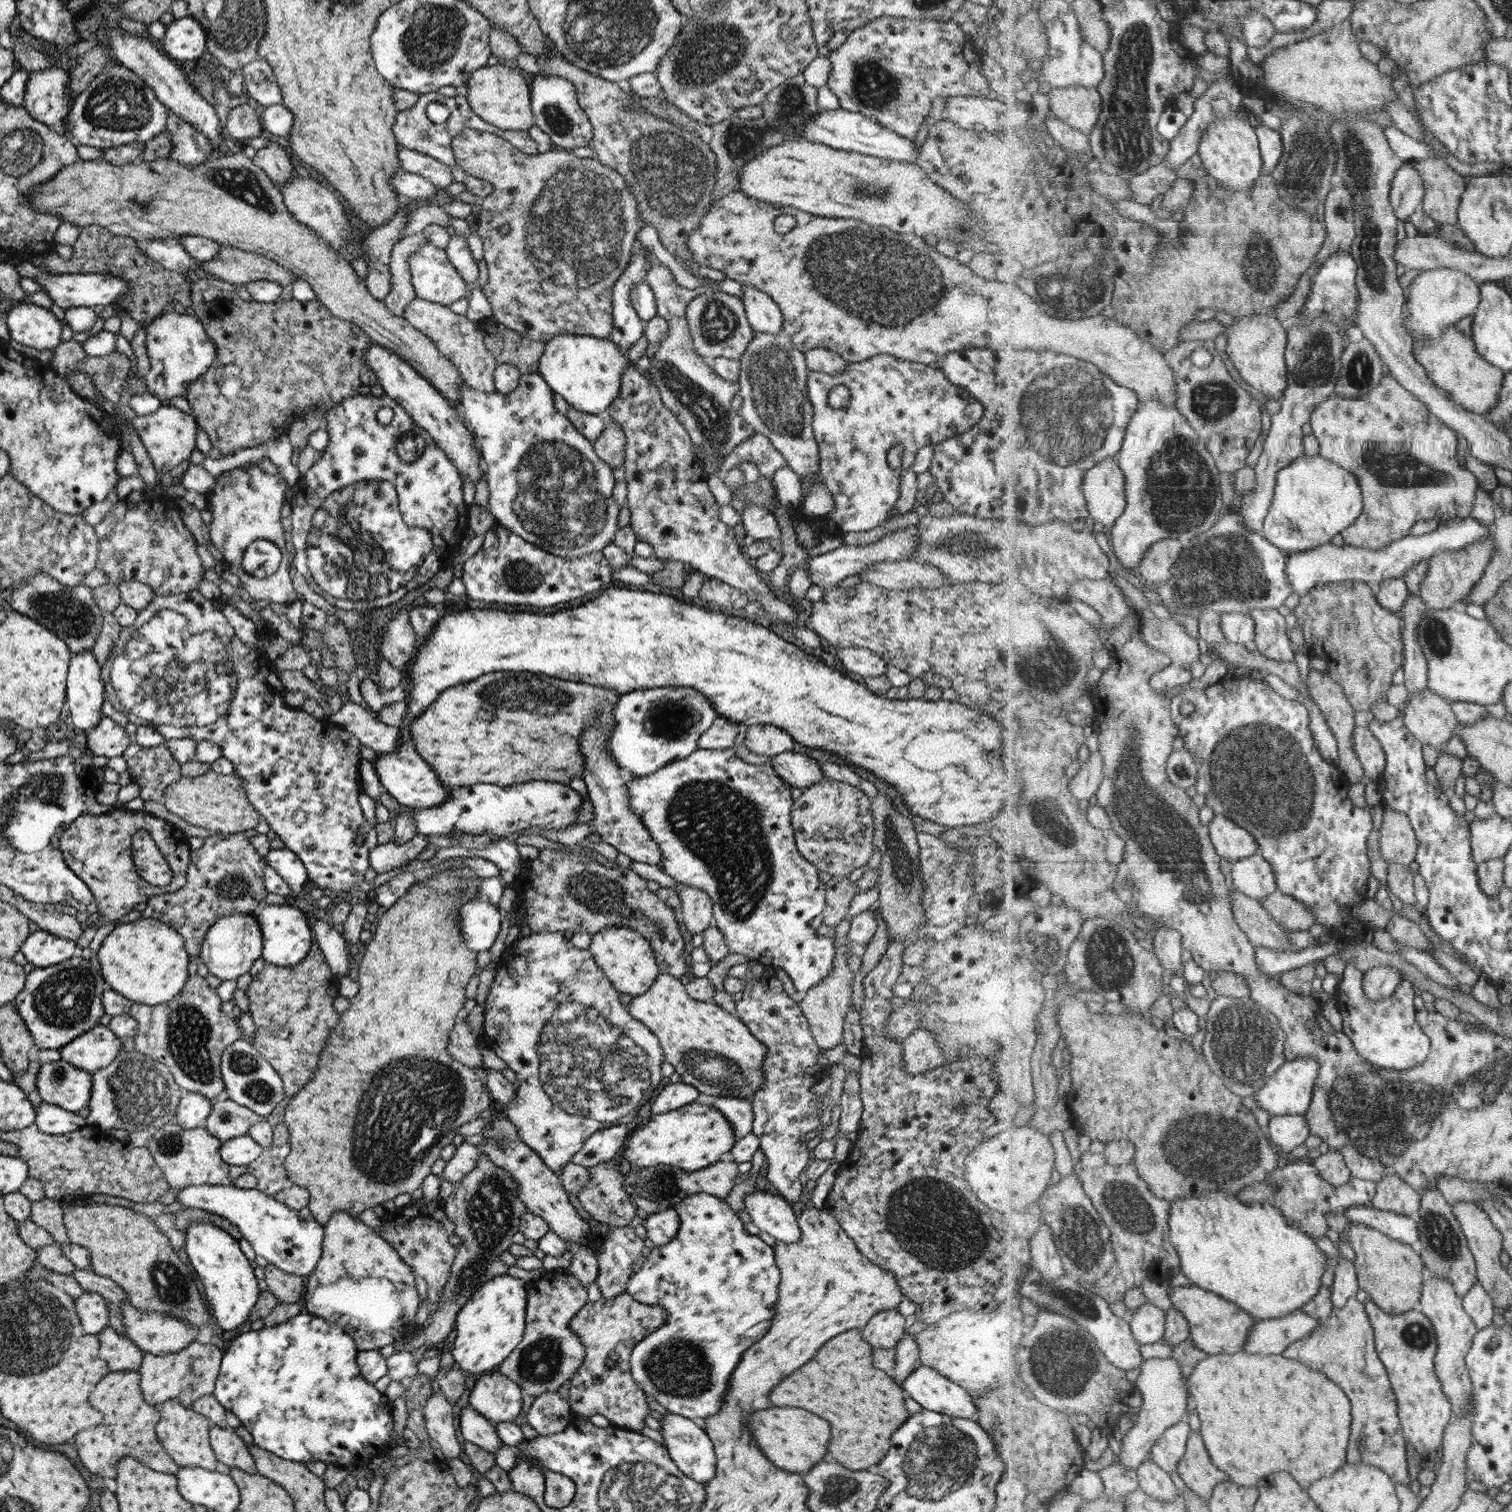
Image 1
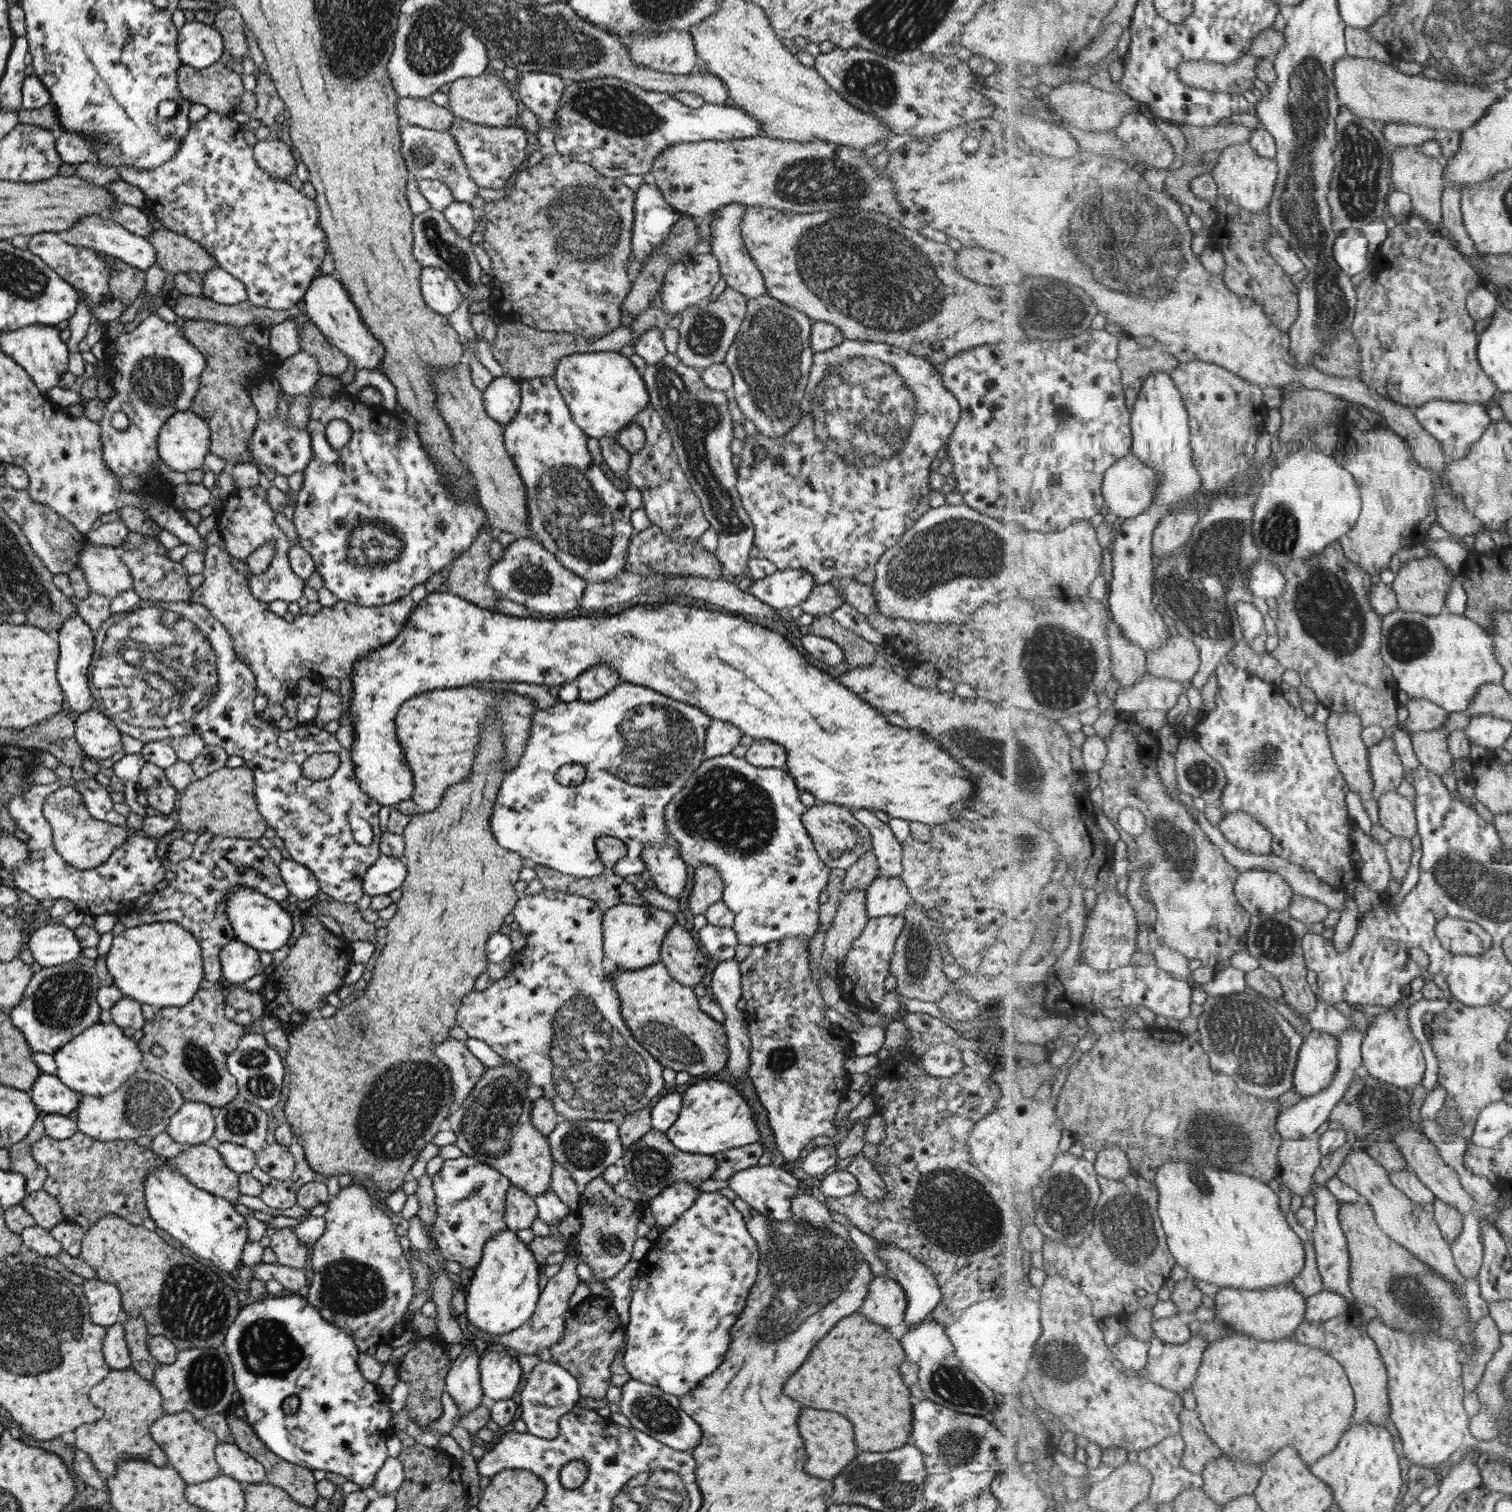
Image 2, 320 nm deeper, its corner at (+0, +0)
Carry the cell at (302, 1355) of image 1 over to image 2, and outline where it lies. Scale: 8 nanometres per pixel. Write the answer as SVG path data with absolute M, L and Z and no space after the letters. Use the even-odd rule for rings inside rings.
M282 1292L279 1295L266 1295L261 1299L251 1299L242 1304L237 1316L233 1319L231 1326L227 1329L224 1336L223 1344L225 1352L227 1353L233 1375L234 1388L240 1394L240 1403L245 1413L245 1422L253 1429L259 1441L268 1448L268 1450L275 1454L278 1458L285 1460L293 1465L301 1465L309 1471L320 1470L323 1472L330 1472L338 1474L347 1481L355 1483L360 1490L370 1488L373 1485L373 1477L377 1470L381 1468L383 1462L388 1458L385 1442L396 1434L392 1429L392 1414L388 1407L390 1401L387 1394L383 1394L380 1389L376 1387L375 1383L366 1381L360 1373L356 1365L356 1358L358 1350L353 1344L351 1337L340 1328L333 1324L329 1324L325 1319L320 1317L320 1314L315 1310L303 1297L303 1292ZM287 1396L296 1396L299 1400L299 1406L293 1414L285 1414L281 1409L281 1402Z

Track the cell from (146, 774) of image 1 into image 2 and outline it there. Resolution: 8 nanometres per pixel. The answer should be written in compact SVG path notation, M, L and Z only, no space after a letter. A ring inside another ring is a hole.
M145 763L138 776L138 786L139 791L145 795L148 806L167 816L174 814L179 792L168 784L163 769Z

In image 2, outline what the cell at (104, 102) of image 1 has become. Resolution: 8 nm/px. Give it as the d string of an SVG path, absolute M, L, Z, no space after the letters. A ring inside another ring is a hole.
M62 130L55 140L55 150L62 163L77 165L81 162L94 160L95 147L78 132Z

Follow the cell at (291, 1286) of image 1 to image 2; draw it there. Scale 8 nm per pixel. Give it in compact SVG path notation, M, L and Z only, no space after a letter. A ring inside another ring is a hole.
M289 1227L280 1228L270 1236L268 1248L275 1254L277 1263L303 1269L307 1260L307 1249L299 1244L295 1237L295 1233Z

